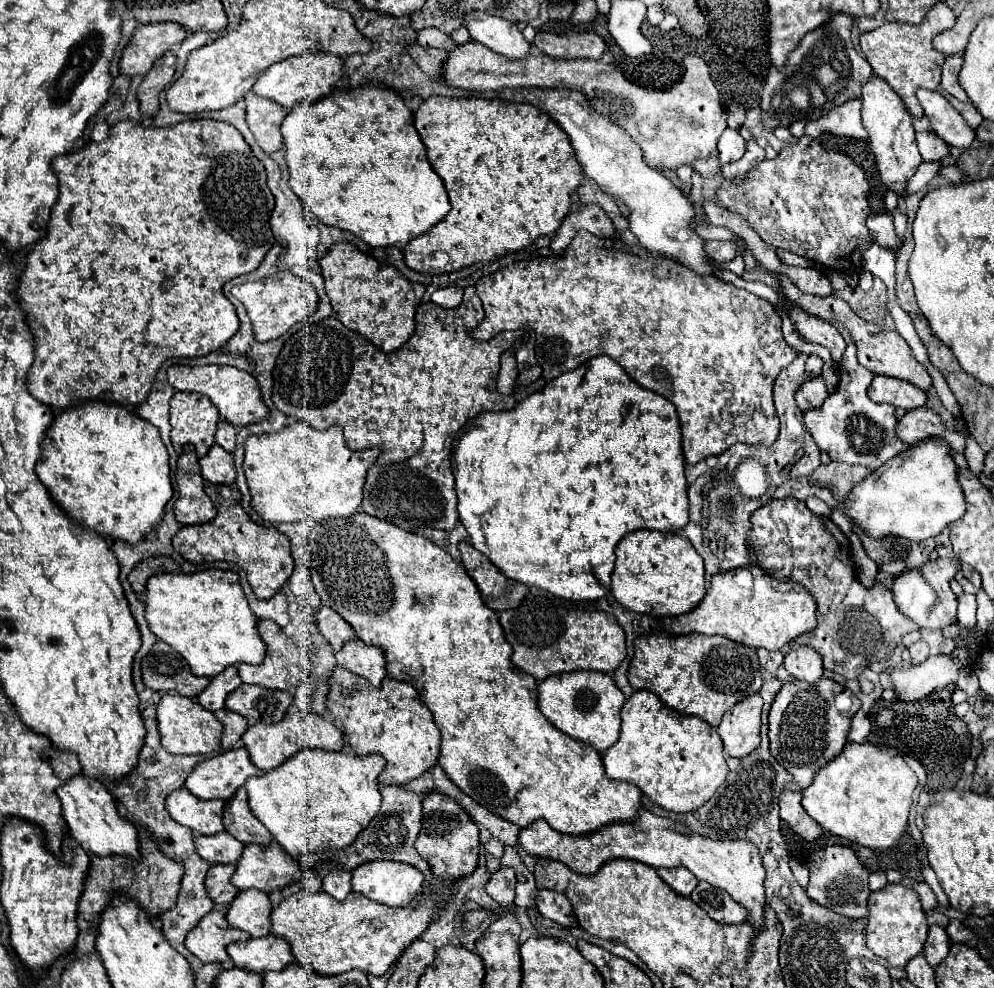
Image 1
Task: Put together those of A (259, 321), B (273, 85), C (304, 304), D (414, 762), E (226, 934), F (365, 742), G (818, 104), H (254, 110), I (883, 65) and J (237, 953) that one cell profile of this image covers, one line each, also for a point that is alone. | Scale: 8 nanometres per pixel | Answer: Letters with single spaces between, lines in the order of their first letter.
A C
B
D F
E
G
H
I
J

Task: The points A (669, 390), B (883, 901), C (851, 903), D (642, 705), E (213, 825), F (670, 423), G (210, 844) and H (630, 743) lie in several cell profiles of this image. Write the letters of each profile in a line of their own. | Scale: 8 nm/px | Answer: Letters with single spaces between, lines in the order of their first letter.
A
B
C
D H
E
F
G

